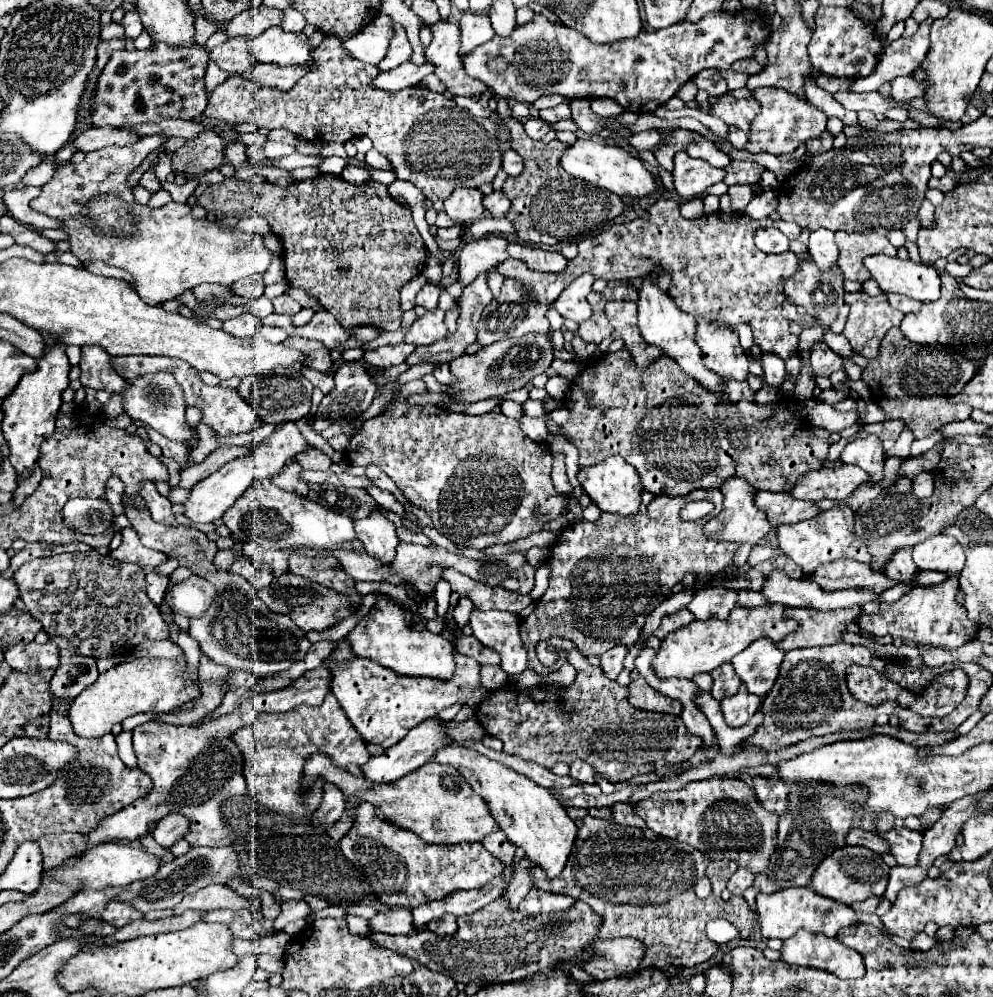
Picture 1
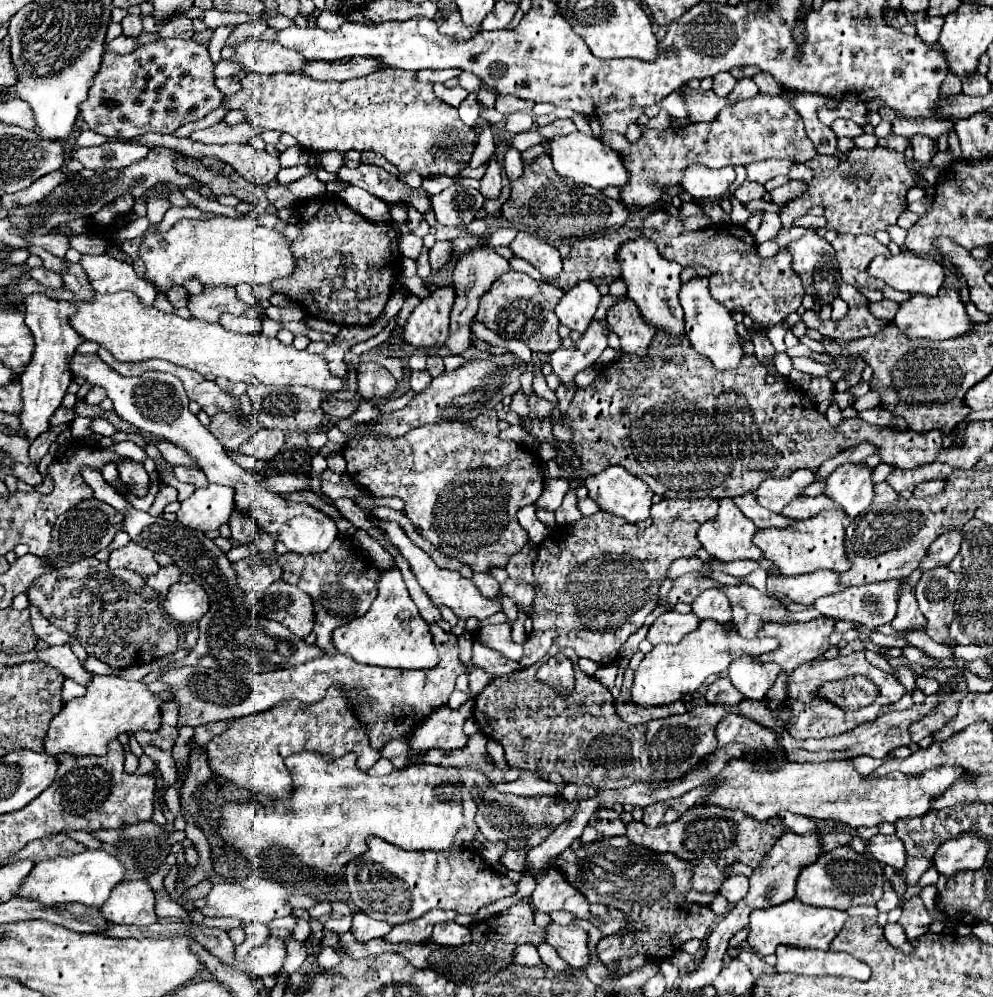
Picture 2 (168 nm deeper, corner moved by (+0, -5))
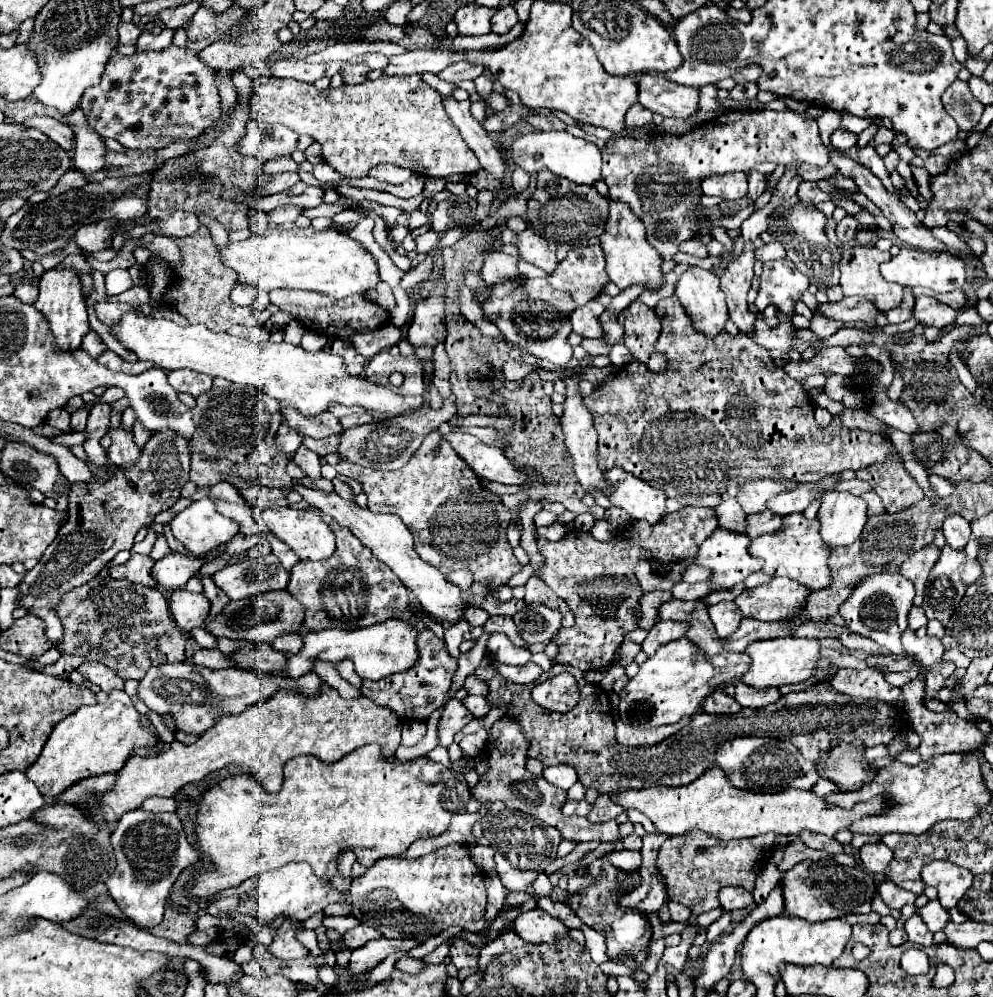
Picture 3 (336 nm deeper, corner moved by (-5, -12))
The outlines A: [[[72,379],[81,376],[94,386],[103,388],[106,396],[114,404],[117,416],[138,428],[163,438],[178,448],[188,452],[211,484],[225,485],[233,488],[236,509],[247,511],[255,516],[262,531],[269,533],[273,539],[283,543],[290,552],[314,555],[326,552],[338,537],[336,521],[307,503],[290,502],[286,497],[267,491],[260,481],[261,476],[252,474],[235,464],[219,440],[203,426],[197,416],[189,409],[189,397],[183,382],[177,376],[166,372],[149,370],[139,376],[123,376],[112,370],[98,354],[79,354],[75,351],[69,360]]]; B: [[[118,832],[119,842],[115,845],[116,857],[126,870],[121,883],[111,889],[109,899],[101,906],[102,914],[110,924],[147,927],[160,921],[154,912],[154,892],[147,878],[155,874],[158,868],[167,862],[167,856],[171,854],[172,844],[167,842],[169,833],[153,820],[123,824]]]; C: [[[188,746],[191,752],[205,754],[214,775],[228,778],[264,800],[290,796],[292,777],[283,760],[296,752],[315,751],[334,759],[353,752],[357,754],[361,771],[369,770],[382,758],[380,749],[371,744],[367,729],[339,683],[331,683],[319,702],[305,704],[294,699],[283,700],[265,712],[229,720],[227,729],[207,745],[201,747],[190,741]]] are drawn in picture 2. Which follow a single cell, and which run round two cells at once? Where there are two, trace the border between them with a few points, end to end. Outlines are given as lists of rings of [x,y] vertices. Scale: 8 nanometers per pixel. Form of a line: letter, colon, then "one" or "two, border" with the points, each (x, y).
A: one
B: one
C: one

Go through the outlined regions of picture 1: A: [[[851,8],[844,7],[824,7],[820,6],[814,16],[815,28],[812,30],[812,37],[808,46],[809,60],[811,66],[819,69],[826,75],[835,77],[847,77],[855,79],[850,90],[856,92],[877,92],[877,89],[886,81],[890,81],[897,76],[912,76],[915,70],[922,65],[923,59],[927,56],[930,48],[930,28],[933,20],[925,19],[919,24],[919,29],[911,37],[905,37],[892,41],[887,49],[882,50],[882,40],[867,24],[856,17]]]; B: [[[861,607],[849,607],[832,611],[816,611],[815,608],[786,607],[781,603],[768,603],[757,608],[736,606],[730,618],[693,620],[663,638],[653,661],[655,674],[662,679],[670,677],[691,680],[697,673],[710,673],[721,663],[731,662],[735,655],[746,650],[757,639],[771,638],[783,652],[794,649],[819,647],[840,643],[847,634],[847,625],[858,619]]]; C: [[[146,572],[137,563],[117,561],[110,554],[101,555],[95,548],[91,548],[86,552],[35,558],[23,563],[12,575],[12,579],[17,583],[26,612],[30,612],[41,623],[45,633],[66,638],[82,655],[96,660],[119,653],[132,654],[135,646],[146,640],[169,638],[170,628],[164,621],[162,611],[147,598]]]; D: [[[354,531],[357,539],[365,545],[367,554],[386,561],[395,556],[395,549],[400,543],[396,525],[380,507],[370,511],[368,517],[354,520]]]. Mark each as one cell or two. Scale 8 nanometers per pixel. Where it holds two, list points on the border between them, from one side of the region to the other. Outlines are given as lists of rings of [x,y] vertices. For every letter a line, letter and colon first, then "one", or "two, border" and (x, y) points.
A: two, border (882, 50), (875, 68), (868, 75), (859, 77), (856, 80)
B: two, border (786, 607), (783, 613), (787, 617), (792, 618), (798, 624), (798, 627), (777, 643)
C: one
D: one

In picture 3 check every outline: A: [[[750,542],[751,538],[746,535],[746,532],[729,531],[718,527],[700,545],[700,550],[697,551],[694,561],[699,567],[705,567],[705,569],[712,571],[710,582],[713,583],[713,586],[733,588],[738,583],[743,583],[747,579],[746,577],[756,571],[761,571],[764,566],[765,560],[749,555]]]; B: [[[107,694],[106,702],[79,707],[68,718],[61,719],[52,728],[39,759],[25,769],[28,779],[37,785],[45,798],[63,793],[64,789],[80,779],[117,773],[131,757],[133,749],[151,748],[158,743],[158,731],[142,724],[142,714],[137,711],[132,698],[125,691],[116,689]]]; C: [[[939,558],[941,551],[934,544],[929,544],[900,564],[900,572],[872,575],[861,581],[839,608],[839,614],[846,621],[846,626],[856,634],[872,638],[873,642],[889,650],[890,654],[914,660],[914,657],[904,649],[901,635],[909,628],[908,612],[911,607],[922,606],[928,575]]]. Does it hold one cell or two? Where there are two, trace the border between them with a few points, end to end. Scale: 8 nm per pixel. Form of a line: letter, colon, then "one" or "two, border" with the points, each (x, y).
A: one
B: one
C: two, border (899, 572), (914, 587), (913, 605)

